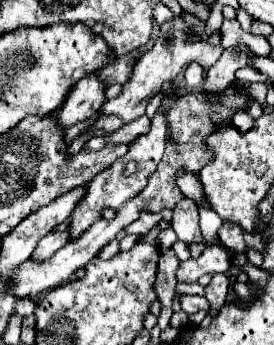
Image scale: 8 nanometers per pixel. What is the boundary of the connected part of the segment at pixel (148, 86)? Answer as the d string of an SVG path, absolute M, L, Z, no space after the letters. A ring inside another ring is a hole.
M175 18L173 22L167 22L161 26L161 30L165 30L159 40L155 42L155 46L151 50L147 50L145 54L141 54L141 58L135 62L133 66L133 72L131 72L131 78L127 80L127 84L123 84L123 90L117 98L113 100L107 100L101 108L99 108L99 114L101 116L119 116L123 120L123 124L129 124L133 120L137 120L139 116L145 114L145 106L147 102L161 92L161 86L165 80L173 80L183 66L191 64L191 62L197 62L201 64L203 68L209 68L217 62L217 58L223 54L223 46L213 46L201 38L189 42L187 40L187 34L193 32L181 18ZM171 30L177 30L171 32Z

